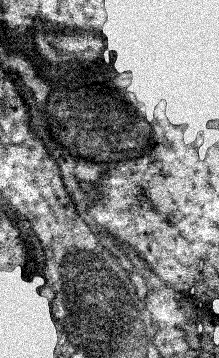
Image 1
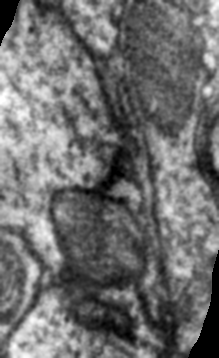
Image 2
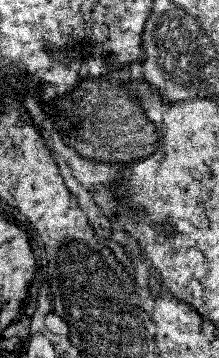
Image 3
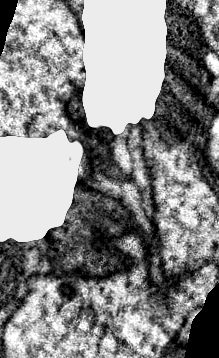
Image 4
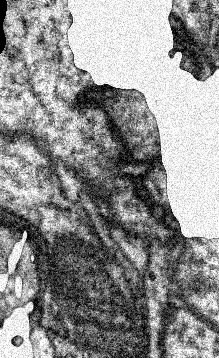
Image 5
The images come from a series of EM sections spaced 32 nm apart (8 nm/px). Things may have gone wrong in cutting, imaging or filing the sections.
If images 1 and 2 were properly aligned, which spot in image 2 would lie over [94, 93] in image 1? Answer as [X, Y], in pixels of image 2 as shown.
[95, 265]

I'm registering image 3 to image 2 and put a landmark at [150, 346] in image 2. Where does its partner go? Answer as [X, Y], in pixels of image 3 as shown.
[14, 36]

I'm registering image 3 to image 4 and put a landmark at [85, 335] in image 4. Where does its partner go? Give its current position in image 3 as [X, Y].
[74, 25]

